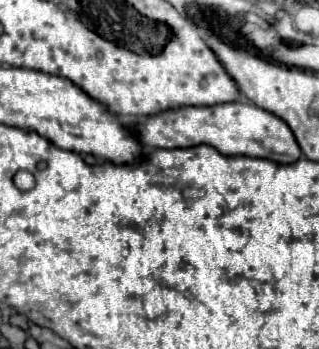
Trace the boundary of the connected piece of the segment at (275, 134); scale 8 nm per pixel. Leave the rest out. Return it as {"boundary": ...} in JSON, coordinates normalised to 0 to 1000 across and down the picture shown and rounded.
{"boundary":[[[762,289],[693,295],[693,301],[668,301],[668,307],[574,307],[574,312],[549,312],[549,318],[511,318],[511,324],[467,335],[461,352],[411,358],[411,370],[417,364],[423,364],[429,393],[448,410],[448,421],[467,421],[467,427],[592,427],[592,421],[618,421],[618,415],[661,415],[693,444],[712,444],[712,450],[730,450],[730,444],[812,450],[812,456],[843,456],[843,461],[881,467],[881,473],[925,467],[944,450],[944,427],[906,370],[906,358],[887,341],[875,341],[868,330],[856,330],[793,295],[762,295]]]}

